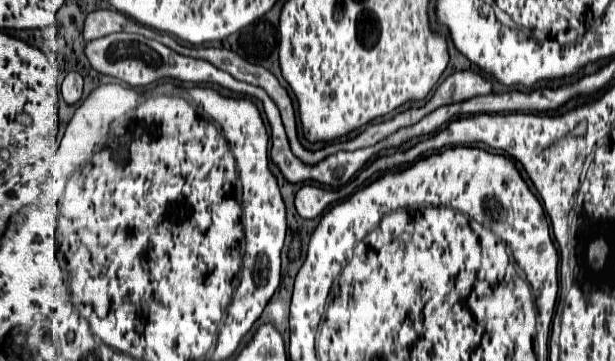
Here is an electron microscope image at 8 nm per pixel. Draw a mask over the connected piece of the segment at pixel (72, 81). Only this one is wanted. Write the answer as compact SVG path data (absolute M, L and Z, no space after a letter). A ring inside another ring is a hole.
M67 73L67 77L63 79L61 85L61 95L65 99L65 103L77 103L81 99L83 93L83 77L79 73Z

